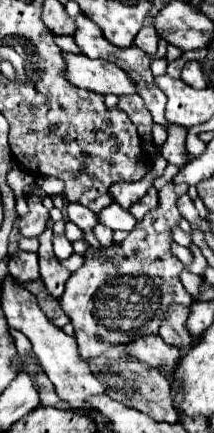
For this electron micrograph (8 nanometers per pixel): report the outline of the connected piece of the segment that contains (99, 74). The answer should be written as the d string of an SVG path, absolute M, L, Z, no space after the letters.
M61 54L65 60L65 68L61 74L77 88L85 88L97 94L133 94L135 86L129 76L117 66L107 60L91 60L83 54Z

